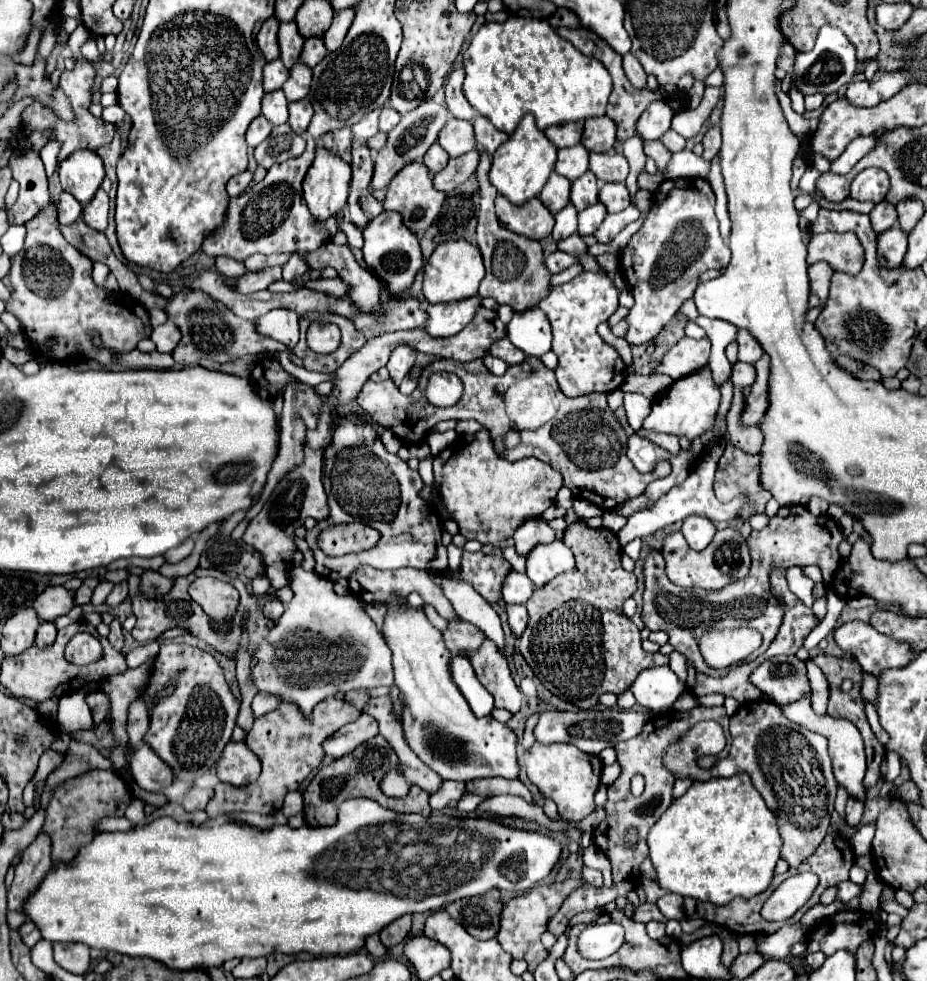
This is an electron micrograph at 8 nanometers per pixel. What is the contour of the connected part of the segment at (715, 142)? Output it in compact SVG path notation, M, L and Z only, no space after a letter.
M712 127L712 129L704 135L702 145L704 145L702 157L704 157L706 161L714 159L714 157L718 155L718 151L720 151L720 127Z

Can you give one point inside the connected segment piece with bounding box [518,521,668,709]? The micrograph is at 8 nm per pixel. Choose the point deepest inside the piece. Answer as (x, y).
(578, 642)

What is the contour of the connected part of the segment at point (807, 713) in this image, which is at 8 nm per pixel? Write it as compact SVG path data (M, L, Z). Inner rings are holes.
M802 697L798 701L792 701L788 705L780 705L782 713L794 721L794 723L800 723L804 725L806 729L814 731L814 733L820 733L824 737L828 737L830 745L830 757L832 757L832 763L834 763L834 775L836 775L836 781L848 791L850 797L858 799L858 801L866 801L866 789L864 789L864 772L863 768L866 768L866 755L864 749L864 742L858 729L848 721L848 719L834 719L830 715L818 715L814 713L812 709L812 703L810 703L810 697Z

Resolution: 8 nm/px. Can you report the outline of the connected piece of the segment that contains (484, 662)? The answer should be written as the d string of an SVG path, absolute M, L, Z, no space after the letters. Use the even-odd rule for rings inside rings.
M484 639L482 647L478 647L472 653L460 653L462 657L468 657L468 661L472 663L478 681L494 695L496 707L504 707L512 713L520 711L520 703L522 703L522 691L516 687L510 669L508 669L508 661L502 655L502 651L498 649L498 645L492 639Z

